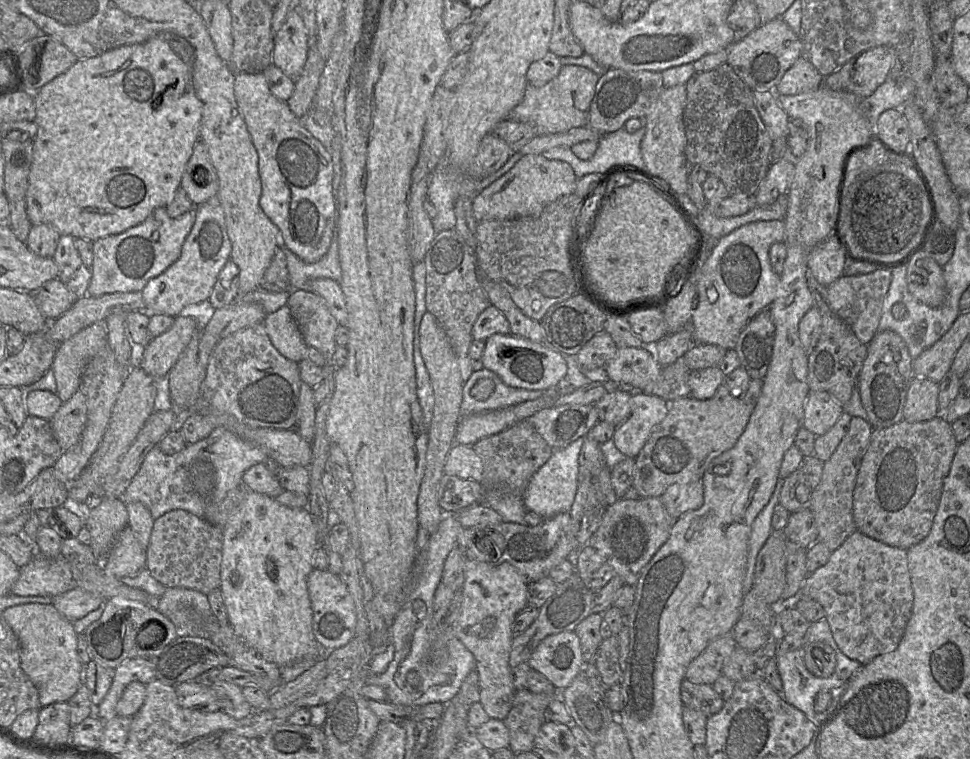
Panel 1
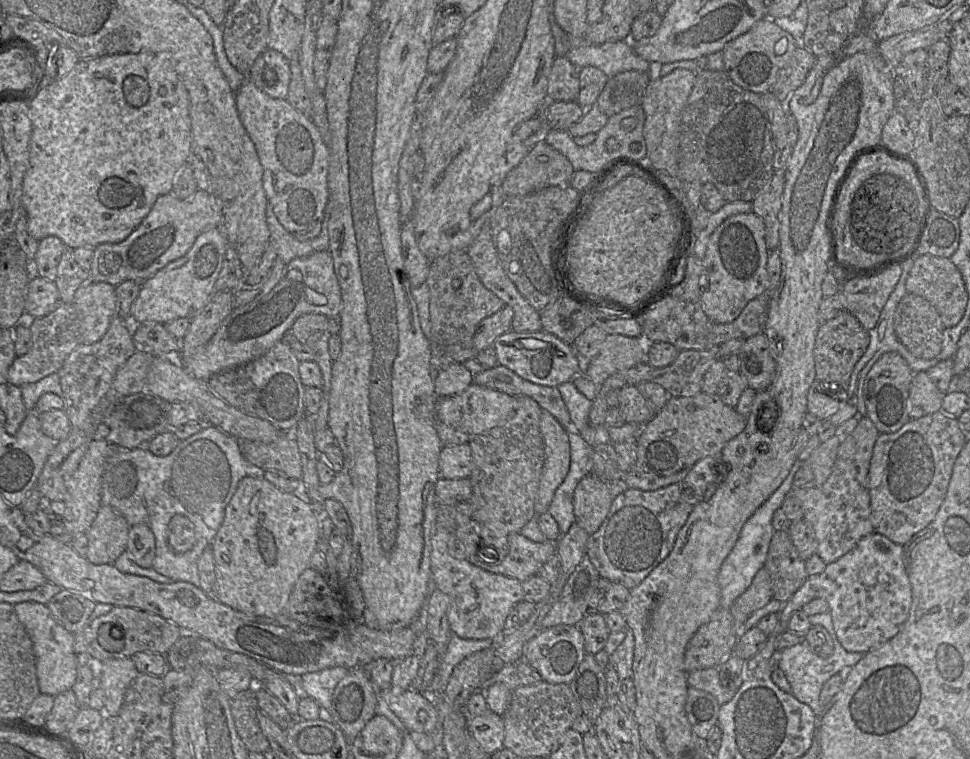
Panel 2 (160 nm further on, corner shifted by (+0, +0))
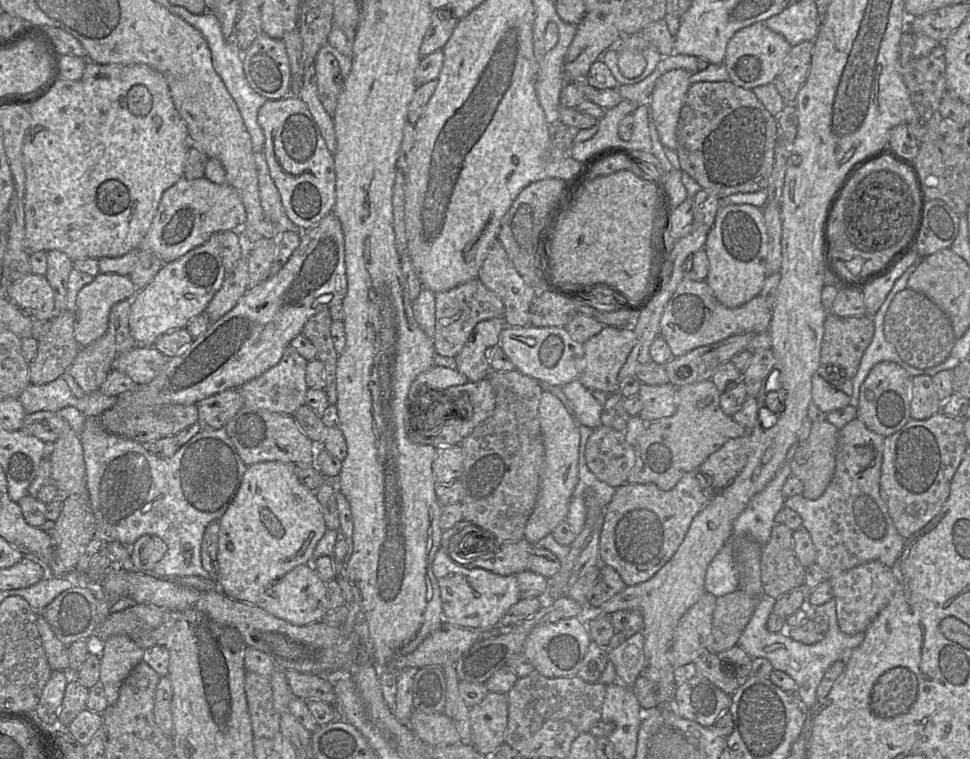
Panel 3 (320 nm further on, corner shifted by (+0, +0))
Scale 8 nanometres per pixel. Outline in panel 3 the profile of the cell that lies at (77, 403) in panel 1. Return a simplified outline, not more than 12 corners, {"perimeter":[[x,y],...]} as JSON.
{"perimeter":[[57,413],[26,414],[21,430],[51,445],[70,427]]}

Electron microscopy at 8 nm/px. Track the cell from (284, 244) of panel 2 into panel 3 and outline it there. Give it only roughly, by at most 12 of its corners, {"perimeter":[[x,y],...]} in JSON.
{"perimeter":[[254,152],[260,203],[280,232],[300,229],[287,217],[263,152]]}

